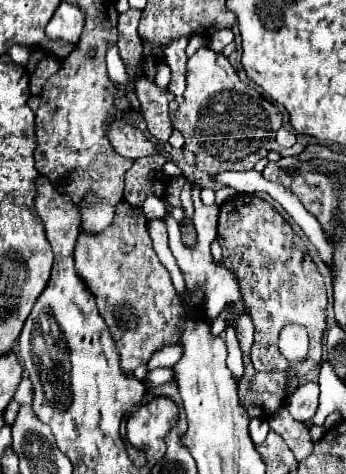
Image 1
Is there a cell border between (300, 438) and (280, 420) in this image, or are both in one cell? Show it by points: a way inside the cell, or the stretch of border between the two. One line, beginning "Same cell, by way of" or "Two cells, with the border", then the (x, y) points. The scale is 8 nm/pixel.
Same cell, by way of (296, 428)

